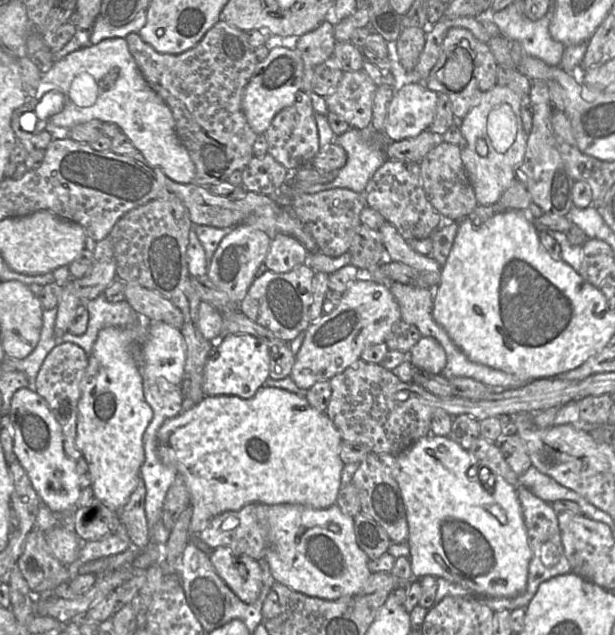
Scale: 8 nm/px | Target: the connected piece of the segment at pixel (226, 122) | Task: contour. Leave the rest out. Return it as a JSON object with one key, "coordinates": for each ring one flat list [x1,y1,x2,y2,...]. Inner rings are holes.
{"coordinates":[[220,19,217,21,202,37,202,39,189,50,180,54,168,54,157,52,151,45,144,42,139,36,139,33,129,33,125,40,127,42,128,50,132,57,134,58,140,72,149,84,149,86,164,100,164,102,169,106,172,111,173,118,175,120,175,130,181,140,182,144,188,151,188,154,195,165,195,178,194,183,197,185,209,187,211,185,225,181,230,174,235,170,243,170,245,166,249,163,253,157,253,144,258,136,249,126,245,114,242,110,242,97,244,94,244,89,250,80,257,64,258,59,255,55,255,49,253,49,247,38,247,31,238,29,226,21]]}

